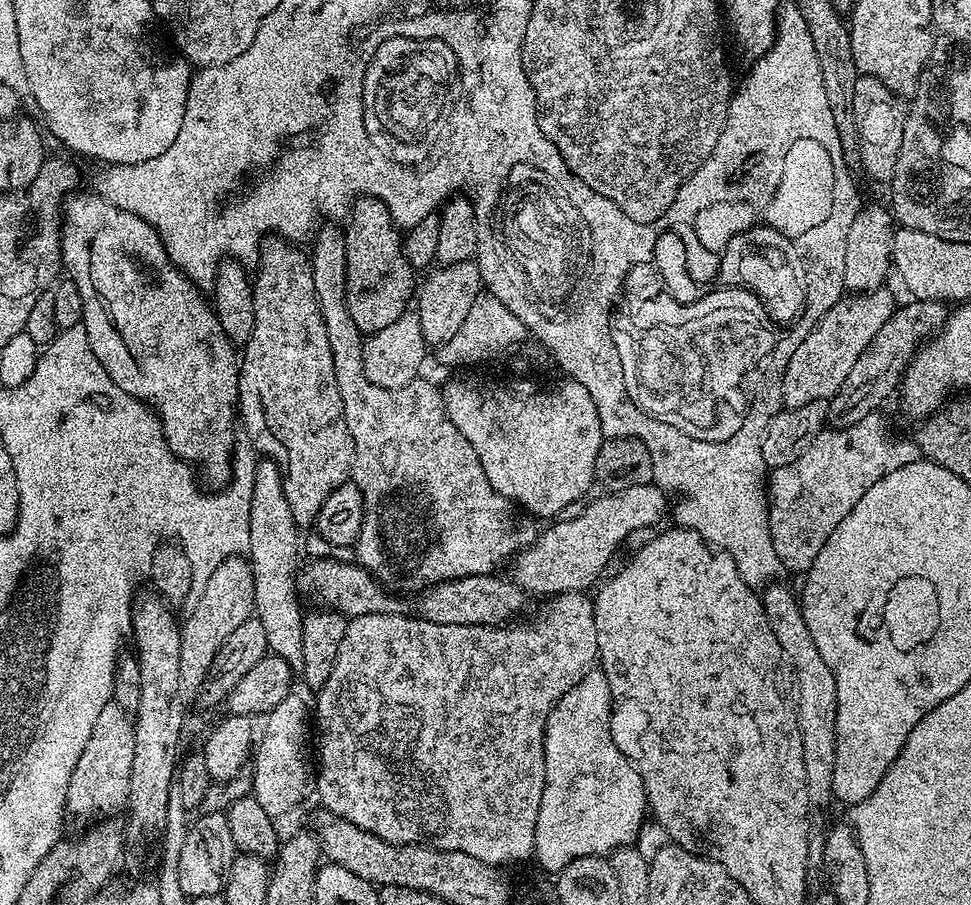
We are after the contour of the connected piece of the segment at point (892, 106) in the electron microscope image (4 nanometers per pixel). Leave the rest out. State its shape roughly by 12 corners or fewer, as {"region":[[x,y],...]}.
{"region":[[872,75],[853,103],[861,171],[889,183],[907,109]]}

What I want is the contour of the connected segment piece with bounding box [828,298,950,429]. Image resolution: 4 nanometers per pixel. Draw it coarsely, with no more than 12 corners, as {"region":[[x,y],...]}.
{"region":[[909,299],[828,400],[828,424],[883,409],[917,348],[948,321],[945,301]]}

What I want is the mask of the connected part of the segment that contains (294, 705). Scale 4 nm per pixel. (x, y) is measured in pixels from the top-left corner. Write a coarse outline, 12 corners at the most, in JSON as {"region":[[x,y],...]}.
{"region":[[291,692],[264,718],[252,795],[274,818],[313,787],[310,708]]}

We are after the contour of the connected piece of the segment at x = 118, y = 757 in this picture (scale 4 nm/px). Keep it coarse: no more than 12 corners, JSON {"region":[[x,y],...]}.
{"region":[[109,702],[70,774],[84,822],[128,802],[134,720]]}

